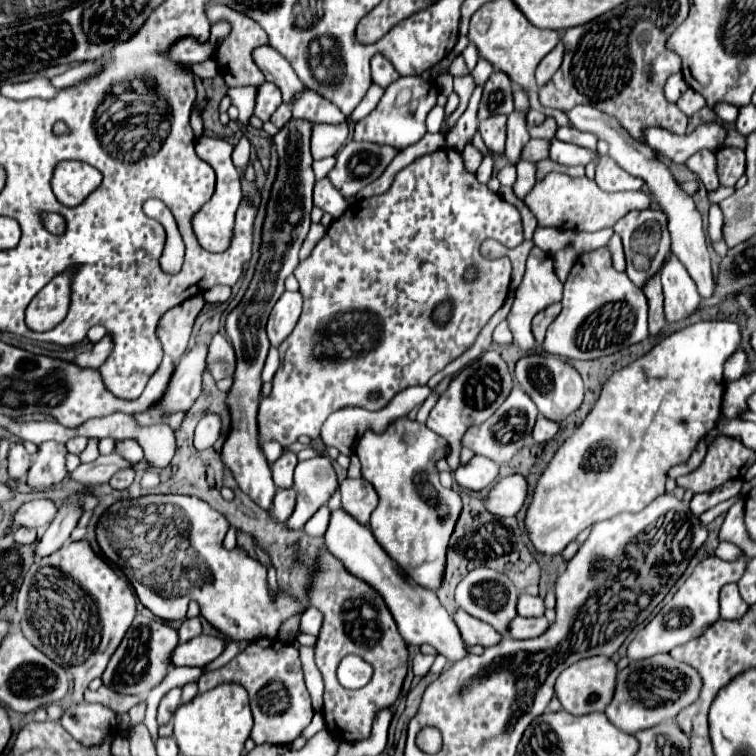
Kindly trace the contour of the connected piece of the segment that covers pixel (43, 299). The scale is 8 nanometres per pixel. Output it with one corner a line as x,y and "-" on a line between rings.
63,271
47,283
27,307
27,326
36,332
51,330
67,315
71,303
71,275

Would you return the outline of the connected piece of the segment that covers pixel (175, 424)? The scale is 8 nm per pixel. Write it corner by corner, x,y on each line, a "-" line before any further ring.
177,411
177,413
165,413
163,415
163,423
167,423
173,431
177,431
179,429
179,425
183,423
183,419
185,419
185,413
187,411

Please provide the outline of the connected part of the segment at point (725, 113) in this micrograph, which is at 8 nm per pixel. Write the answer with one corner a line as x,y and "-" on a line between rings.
717,103
715,107
713,107
713,111
717,113
717,117
721,119
721,121
725,121
725,123
733,123
735,119
737,119
737,107
735,105
731,105
731,103

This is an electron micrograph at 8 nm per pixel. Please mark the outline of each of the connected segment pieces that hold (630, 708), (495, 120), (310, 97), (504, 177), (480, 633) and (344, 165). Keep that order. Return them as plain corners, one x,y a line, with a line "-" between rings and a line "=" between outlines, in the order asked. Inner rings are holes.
653,655
649,659
631,661
623,671
617,673
617,685
611,703
605,709
607,719
621,731
635,735
647,727
655,727
661,721
671,721
675,715
695,703
699,697
701,679
693,667
675,663
669,655
=
493,115
479,123
479,133
493,155
501,155
505,151
505,115
=
303,91
303,95
299,95
299,99
295,99
295,103
291,105
291,111
295,115
295,119
307,119
309,123
317,125
317,123
343,123
347,121
347,117
339,111
339,107
335,107
331,101
323,99
321,95
315,95
313,91
=
507,165
507,167
503,167
501,171
499,171
499,175
497,175
497,179
501,181
501,185
513,185
515,183
515,179
517,179
517,173
515,173
515,167
513,165
=
457,609
453,613
453,619
461,631
461,637
465,641
465,645
483,645
483,647
491,647
495,643
499,643
501,635
487,625
485,621
479,621
475,617
471,617
469,613
465,613
463,609
=
349,141
337,153
337,165
327,175
331,183
345,195
357,195
365,185
373,183
387,165
395,159
399,149
367,141

